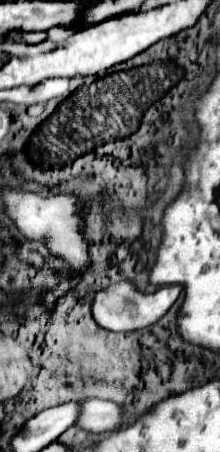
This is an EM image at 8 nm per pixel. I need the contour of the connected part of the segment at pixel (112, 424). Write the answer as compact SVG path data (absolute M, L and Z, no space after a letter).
M89 399L83 403L83 413L77 425L93 433L111 433L123 425L123 415L123 405L105 399Z

